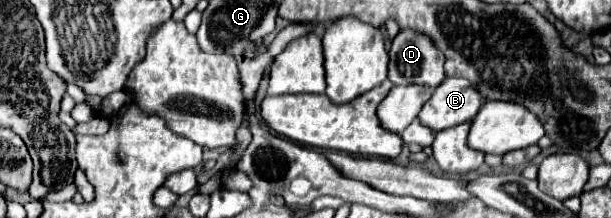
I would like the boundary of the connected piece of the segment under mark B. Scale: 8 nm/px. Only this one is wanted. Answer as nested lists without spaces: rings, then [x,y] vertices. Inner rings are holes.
[[[445,77],[433,97],[423,105],[419,119],[433,131],[455,127],[477,115],[483,103],[481,93],[465,77]]]

